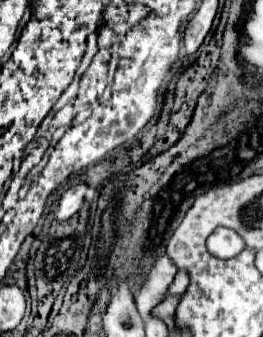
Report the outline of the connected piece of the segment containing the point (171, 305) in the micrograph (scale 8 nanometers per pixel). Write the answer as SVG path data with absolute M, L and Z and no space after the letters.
M170 296L166 300L162 300L152 312L160 318L172 318L174 316L174 310L176 310L176 304L178 304L178 296Z

